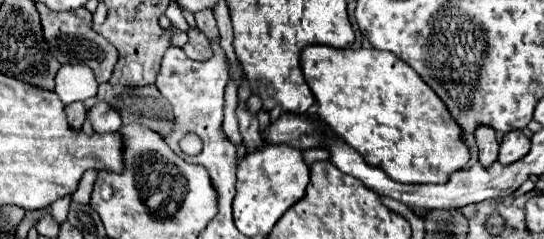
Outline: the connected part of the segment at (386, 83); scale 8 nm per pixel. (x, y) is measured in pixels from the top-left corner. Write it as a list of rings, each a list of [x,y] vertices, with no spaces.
[[[308,45],[302,49],[300,65],[306,77],[306,83],[316,99],[316,113],[320,121],[354,147],[366,163],[376,165],[388,173],[394,181],[400,183],[444,183],[450,173],[462,169],[470,151],[464,143],[462,131],[448,113],[442,99],[420,79],[420,75],[398,59],[390,51],[378,49],[334,49],[328,45]]]

